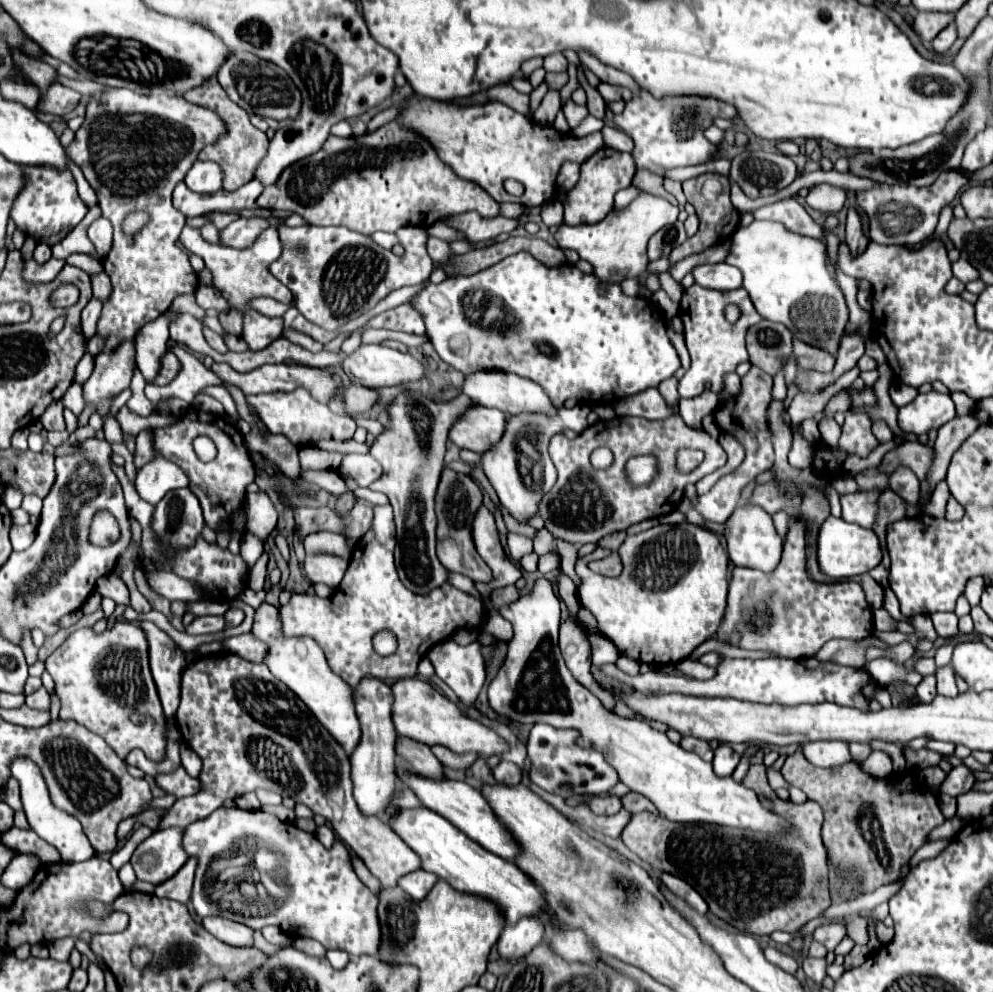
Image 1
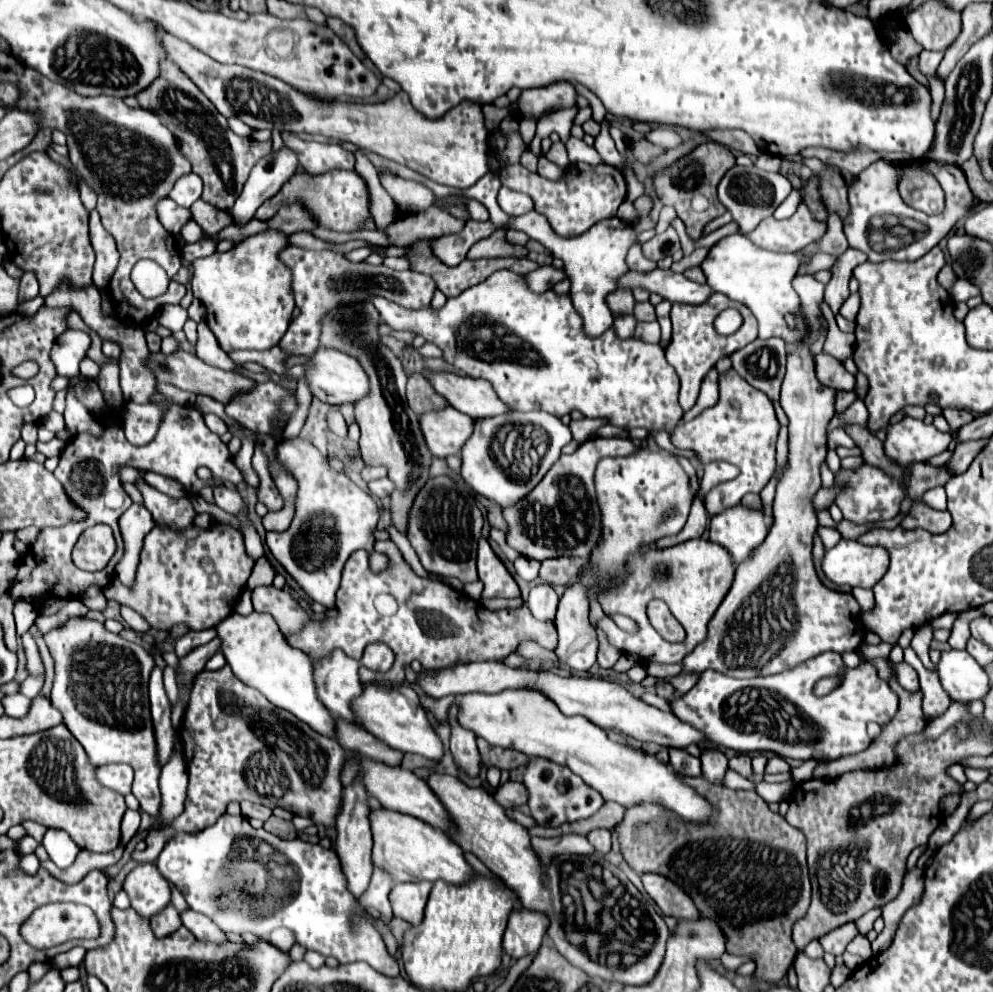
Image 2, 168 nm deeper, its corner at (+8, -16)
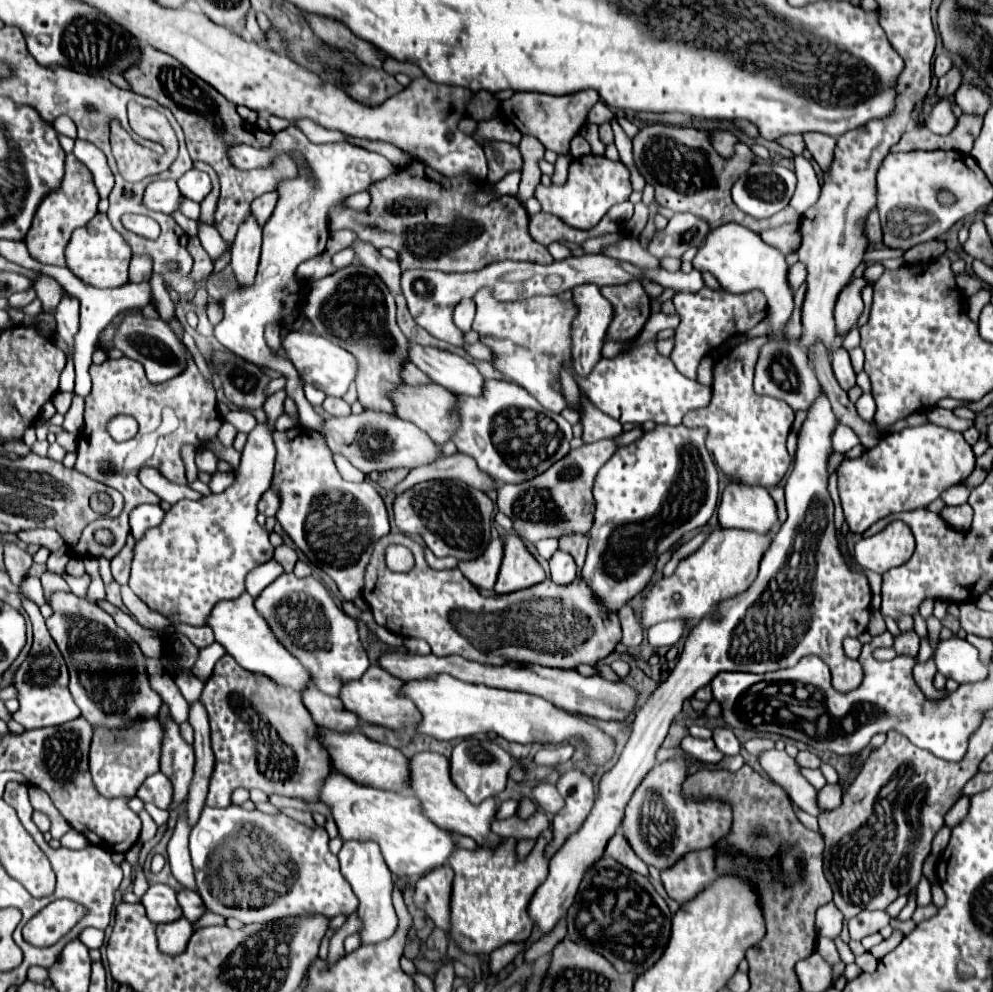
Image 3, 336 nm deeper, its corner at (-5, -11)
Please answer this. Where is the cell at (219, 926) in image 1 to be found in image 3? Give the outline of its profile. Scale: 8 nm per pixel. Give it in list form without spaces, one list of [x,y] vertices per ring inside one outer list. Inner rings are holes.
[[[179,889],[179,891],[177,891],[177,899],[179,899],[179,905],[181,905],[181,909],[183,909],[183,915],[185,915],[191,923],[197,921],[197,919],[205,913],[203,899],[201,899],[197,893],[193,893],[193,891],[189,891],[189,889]]]

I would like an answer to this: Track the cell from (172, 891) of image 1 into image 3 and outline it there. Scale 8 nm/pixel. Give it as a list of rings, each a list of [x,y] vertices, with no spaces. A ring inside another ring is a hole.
[[[185,917],[173,923],[157,925],[159,951],[163,951],[165,955],[179,955],[183,953],[183,947],[187,947],[191,935],[193,935],[193,927]]]

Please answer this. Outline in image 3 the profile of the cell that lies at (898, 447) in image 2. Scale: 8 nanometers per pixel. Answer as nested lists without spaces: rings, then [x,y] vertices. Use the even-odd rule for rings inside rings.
[[[933,423],[887,433],[873,449],[867,449],[857,459],[845,459],[837,469],[845,521],[853,533],[863,533],[881,517],[929,505],[949,487],[961,485],[973,469],[975,453],[961,433]]]

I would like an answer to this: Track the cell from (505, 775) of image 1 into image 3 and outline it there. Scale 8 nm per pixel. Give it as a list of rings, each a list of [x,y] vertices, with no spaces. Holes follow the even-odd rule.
[[[541,783],[533,789],[533,801],[547,813],[557,813],[561,807],[563,807],[563,797],[559,795],[557,787],[555,785],[547,785],[547,783]]]

